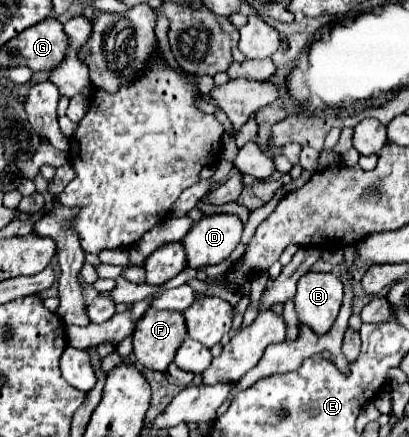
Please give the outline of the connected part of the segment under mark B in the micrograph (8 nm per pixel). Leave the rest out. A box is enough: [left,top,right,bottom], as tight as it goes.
[294,272,344,334]

